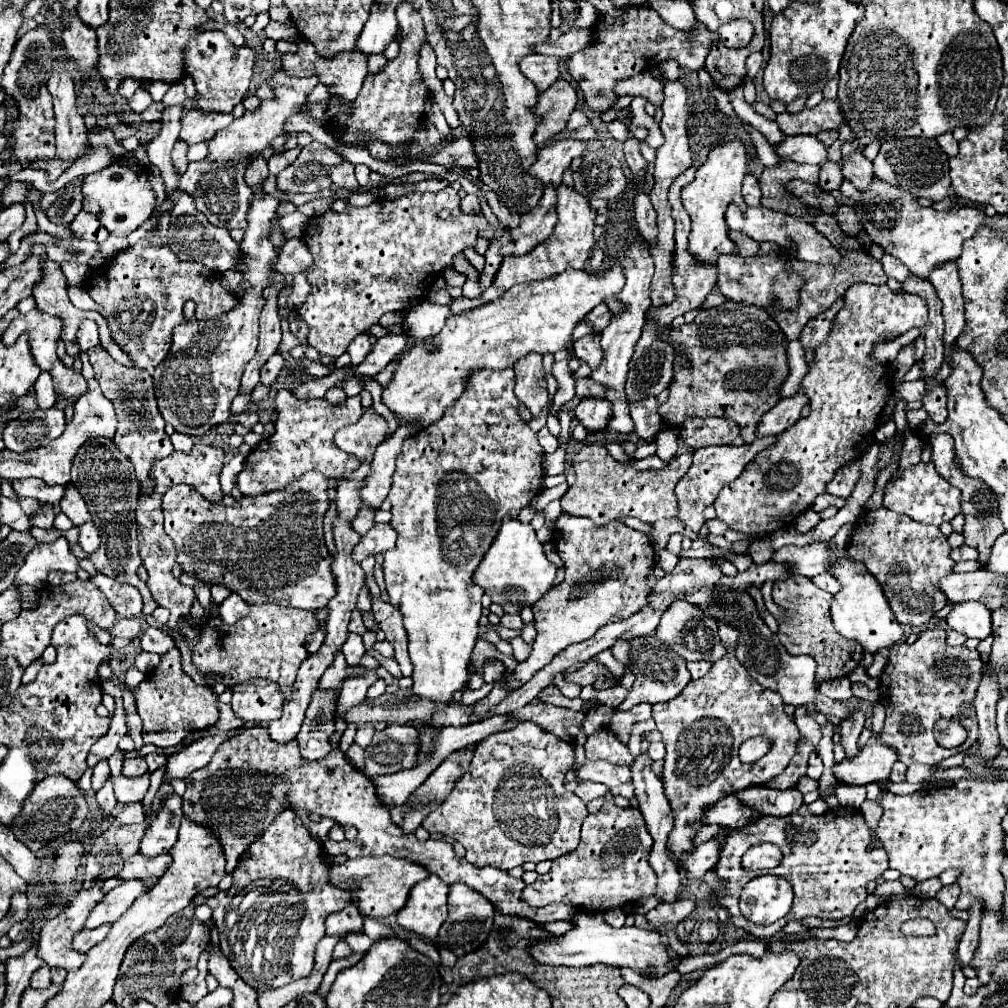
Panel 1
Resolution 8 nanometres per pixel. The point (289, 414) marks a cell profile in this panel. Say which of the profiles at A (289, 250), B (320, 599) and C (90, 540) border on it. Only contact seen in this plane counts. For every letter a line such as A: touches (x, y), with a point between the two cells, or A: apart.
A: apart
B: touches (295, 480)
C: apart

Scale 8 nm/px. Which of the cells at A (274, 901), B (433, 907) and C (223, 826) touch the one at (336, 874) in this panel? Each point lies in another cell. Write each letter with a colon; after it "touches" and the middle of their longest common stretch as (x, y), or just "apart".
A: touches (334, 884)
B: touches (409, 892)
C: touches (393, 856)

